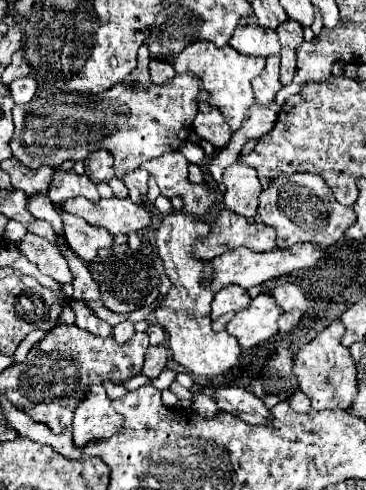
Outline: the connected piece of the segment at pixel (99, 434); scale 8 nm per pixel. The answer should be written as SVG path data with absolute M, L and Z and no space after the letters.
M102 384L90 388L90 394L76 406L74 412L74 444L84 448L92 440L106 440L114 432L120 432L124 426L122 416L112 408Z

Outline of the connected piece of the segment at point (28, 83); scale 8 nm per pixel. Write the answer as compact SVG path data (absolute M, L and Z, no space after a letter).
M26 76L22 80L14 80L10 84L10 92L12 92L12 98L16 104L26 104L32 100L32 96L36 92L36 82L30 76Z

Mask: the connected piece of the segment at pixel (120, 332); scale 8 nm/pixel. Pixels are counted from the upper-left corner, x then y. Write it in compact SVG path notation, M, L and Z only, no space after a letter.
M128 320L126 322L120 322L118 326L114 326L114 338L116 338L118 344L128 342L132 338L132 334L134 334L134 324L128 322Z

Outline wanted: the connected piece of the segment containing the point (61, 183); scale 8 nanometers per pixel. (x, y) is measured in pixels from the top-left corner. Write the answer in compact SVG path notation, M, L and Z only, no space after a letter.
M54 168L54 180L50 184L50 192L48 198L54 204L62 204L68 198L76 198L76 196L84 196L92 202L100 200L100 194L96 190L96 184L86 176L86 174L76 174L74 170L70 172L62 172L60 168Z

